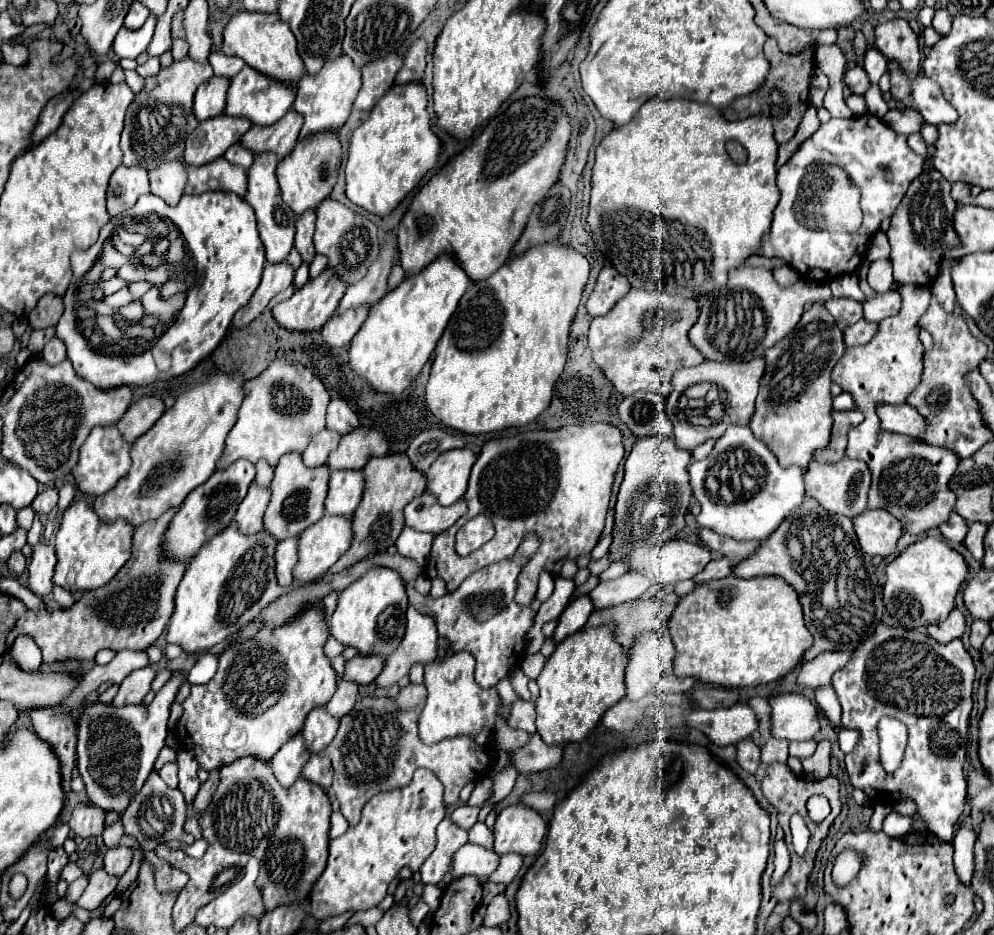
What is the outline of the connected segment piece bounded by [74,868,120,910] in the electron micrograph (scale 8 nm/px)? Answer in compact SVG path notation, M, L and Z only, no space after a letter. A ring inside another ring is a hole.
M102 868L90 872L88 886L86 886L84 894L80 896L80 900L78 900L74 906L86 908L86 910L96 910L96 908L100 908L100 904L116 890L118 880L120 880L120 878L110 876L110 874L108 874L106 870L102 870Z

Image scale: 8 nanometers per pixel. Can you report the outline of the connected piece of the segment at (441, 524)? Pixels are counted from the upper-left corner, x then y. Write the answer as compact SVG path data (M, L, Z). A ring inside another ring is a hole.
M424 492L422 496L414 498L404 508L406 526L432 534L440 534L442 530L448 530L464 512L466 512L464 498L460 498L452 506L442 506L438 504L436 496L430 492Z

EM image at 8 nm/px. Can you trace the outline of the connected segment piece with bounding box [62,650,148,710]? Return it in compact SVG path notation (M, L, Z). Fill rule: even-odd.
M120 650L116 652L114 660L106 666L94 666L86 678L80 682L80 686L62 702L64 708L68 710L76 710L80 708L80 704L84 704L86 696L90 692L94 692L102 682L112 682L112 684L120 684L130 672L138 670L138 668L146 668L148 666L148 654L146 650Z

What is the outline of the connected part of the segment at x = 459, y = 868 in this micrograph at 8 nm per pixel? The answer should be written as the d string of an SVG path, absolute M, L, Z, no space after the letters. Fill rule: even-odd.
M466 842L452 858L452 880L462 876L490 876L498 866L498 854L478 844Z

